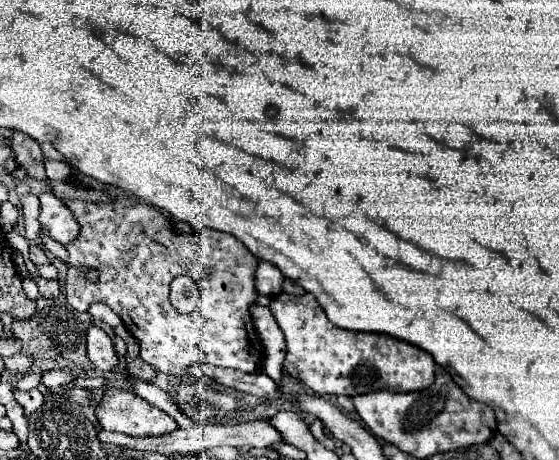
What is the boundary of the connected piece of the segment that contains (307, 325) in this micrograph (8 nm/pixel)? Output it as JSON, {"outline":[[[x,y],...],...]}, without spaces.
{"outline":[[[281,292],[269,308],[285,334],[285,370],[321,396],[357,396],[373,390],[417,392],[429,388],[435,380],[435,360],[425,350],[387,334],[341,330],[329,322],[313,294],[291,296]]]}

